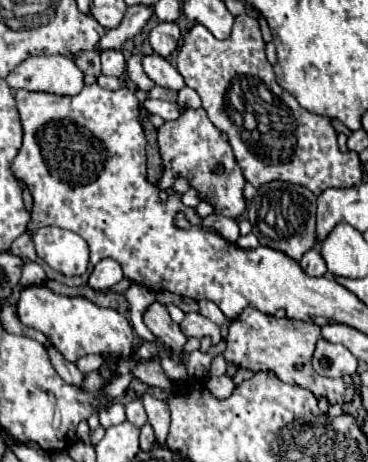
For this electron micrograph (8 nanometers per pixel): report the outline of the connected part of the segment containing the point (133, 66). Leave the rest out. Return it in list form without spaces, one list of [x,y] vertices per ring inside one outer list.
[[[132,55],[130,59],[128,59],[128,63],[126,63],[126,73],[128,73],[128,77],[142,89],[142,91],[150,91],[152,87],[154,87],[154,81],[144,73],[144,69],[142,69],[142,55]]]

